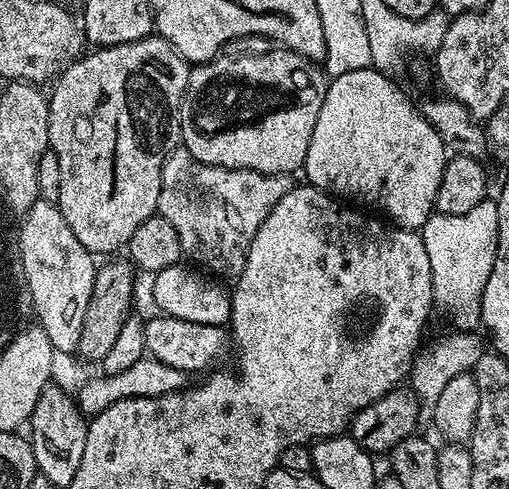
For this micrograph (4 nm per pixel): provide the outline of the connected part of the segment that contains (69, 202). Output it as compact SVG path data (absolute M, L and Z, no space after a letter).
M155 33L138 41L90 51L65 67L55 80L56 88L50 91L48 145L58 157L62 172L58 206L66 225L74 229L74 237L82 241L87 251L107 256L119 252L116 250L119 247L121 250L134 237L134 229L157 214L164 163L181 146L180 106L190 64Z

